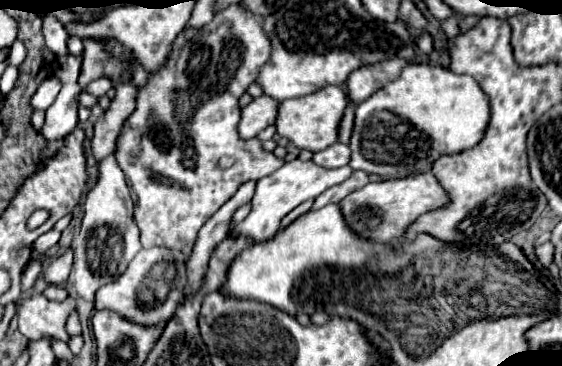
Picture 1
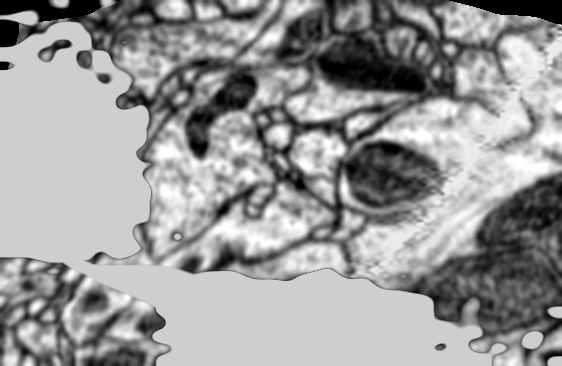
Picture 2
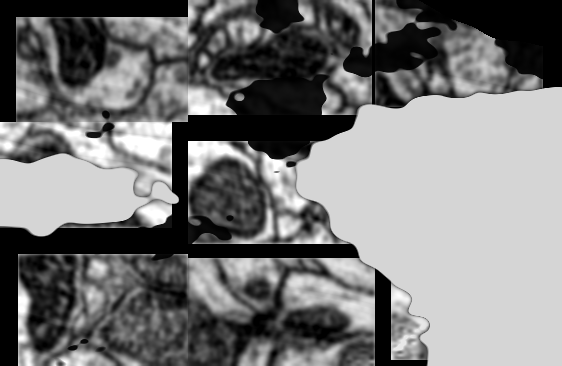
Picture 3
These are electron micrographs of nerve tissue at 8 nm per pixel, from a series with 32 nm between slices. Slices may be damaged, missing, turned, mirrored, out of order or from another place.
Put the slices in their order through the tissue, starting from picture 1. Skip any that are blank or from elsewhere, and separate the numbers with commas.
1, 3, 2

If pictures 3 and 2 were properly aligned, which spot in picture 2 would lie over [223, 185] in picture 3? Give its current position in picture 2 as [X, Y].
[393, 162]

